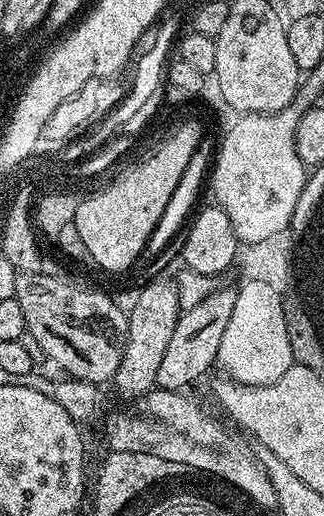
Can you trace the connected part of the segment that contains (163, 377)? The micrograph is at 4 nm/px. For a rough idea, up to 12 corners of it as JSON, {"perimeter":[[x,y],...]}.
{"perimeter":[[237,288],[179,312],[157,388],[189,390],[215,368]]}

